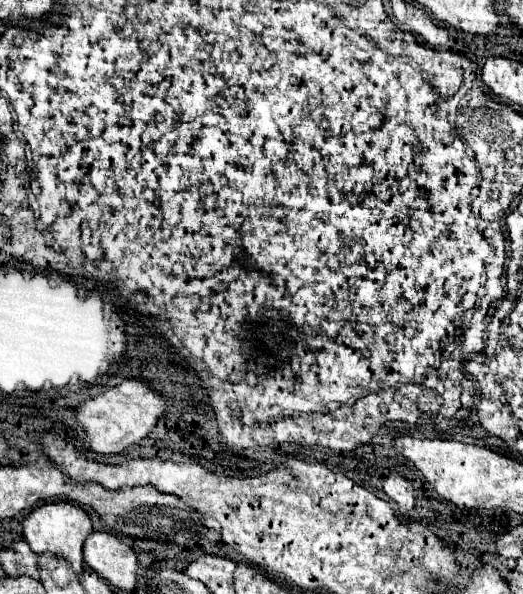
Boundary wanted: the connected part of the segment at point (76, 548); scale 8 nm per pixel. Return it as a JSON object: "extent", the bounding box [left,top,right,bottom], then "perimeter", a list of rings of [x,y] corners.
{"extent":[24,502,94,574],"perimeter":[[[54,502],[54,504],[44,504],[40,508],[36,508],[32,514],[28,514],[28,518],[24,520],[24,540],[28,542],[28,546],[32,548],[32,552],[36,554],[56,554],[56,556],[64,556],[64,560],[72,566],[72,570],[76,574],[84,572],[84,540],[94,532],[92,528],[92,520],[86,514],[86,510],[82,510],[76,504],[70,502]]]}

